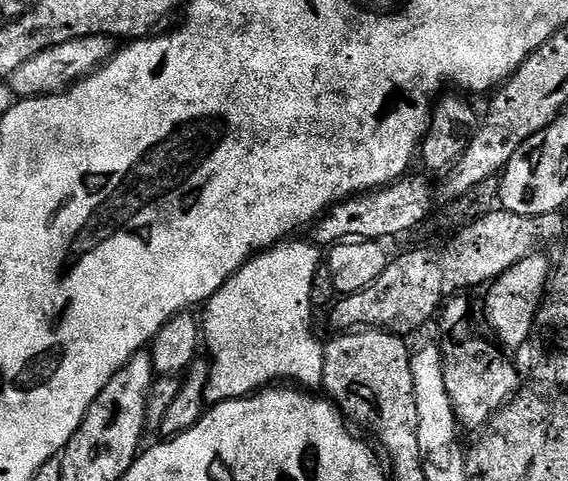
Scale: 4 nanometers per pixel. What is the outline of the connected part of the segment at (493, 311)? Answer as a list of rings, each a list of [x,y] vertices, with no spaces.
[[[537,252],[507,269],[489,285],[486,296],[486,316],[498,334],[497,341],[505,348],[520,348],[529,343],[536,323],[536,315],[543,303],[552,273],[552,262]]]

